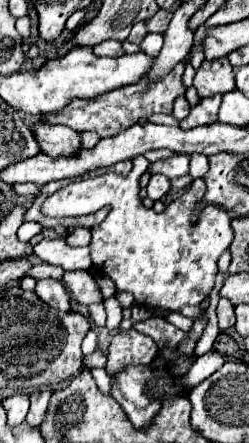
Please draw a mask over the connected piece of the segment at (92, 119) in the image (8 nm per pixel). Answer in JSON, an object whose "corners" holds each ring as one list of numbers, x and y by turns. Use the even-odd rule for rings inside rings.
{"corners":[[180,62,164,80,160,80,158,84,150,84,148,75,143,76,138,84,130,84,126,88,118,88,114,92,106,92,104,96,96,96,96,98,88,98,88,100,74,100,72,104,68,104,64,110,56,112,56,114,46,114,42,116,42,120,50,122,50,124,64,124,76,132,96,132,100,138,106,136,114,136,118,132,124,132,126,128,134,126,140,118,158,114,158,112,172,112,172,102,182,96,186,92,184,84,182,84,182,72,184,72,184,62]]}

